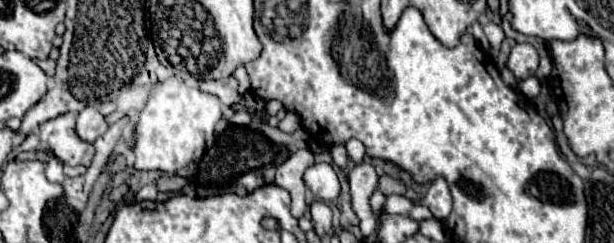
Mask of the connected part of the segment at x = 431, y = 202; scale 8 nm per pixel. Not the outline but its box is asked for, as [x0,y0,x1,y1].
[423,178,451,220]

